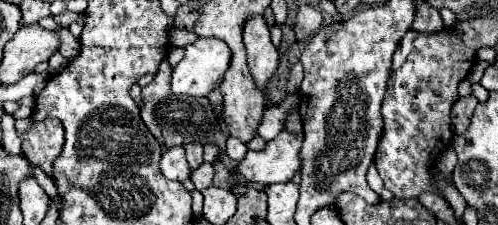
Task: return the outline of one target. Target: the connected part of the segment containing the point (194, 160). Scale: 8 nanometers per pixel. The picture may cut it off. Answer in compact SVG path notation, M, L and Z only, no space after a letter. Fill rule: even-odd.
M186 142L182 144L186 150L186 160L190 164L190 170L196 170L204 160L202 160L202 144L198 142Z

